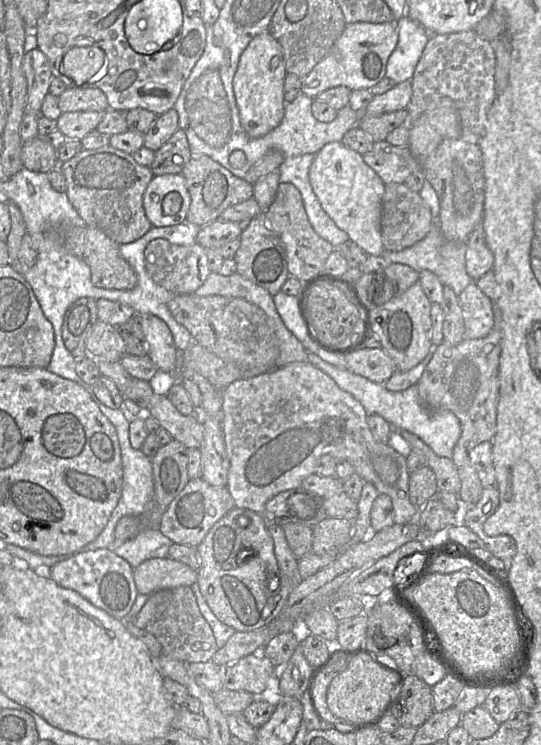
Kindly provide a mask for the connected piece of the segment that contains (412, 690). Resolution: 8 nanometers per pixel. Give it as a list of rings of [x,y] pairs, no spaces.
[[[413,672],[408,673],[389,714],[392,714],[402,727],[418,728],[434,712],[432,687]]]

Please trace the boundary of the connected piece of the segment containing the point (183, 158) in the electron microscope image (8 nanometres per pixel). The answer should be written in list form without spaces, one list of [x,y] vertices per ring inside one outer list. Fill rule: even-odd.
[[[178,129],[171,138],[155,151],[150,170],[154,176],[181,174],[191,160],[192,153],[185,132]]]

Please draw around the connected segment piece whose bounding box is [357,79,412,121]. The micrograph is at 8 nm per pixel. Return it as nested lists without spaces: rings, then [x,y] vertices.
[[[408,79],[406,81],[397,83],[392,89],[388,90],[387,92],[375,95],[371,100],[371,102],[367,105],[367,107],[363,111],[357,111],[358,121],[361,117],[373,117],[383,113],[405,109],[409,104],[411,95],[412,95],[412,80]]]

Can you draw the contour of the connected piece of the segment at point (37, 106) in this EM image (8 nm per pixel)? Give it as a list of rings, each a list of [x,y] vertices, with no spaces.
[[[38,48],[26,52],[22,69],[28,86],[26,113],[41,115],[41,107],[45,96],[49,93],[50,81],[53,77],[48,58]]]

